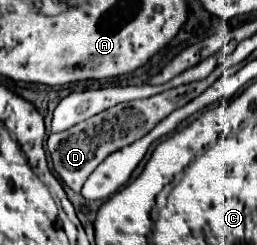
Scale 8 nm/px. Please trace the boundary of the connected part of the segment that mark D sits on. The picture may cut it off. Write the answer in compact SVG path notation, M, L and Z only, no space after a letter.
M194 83L190 85L182 85L182 87L174 87L168 89L156 97L148 97L148 99L140 99L140 101L128 101L128 103L120 103L100 115L94 115L92 119L86 119L84 123L78 123L72 127L72 131L62 131L62 133L54 133L48 137L48 151L54 163L56 173L60 175L60 179L74 191L80 193L84 181L88 179L88 175L114 151L142 139L146 133L150 133L164 117L168 117L172 111L184 107L186 103L190 103L190 99L194 99Z

